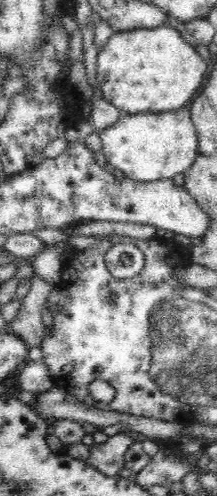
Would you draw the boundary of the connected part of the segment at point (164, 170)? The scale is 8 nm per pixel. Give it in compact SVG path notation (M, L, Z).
M191 105L170 112L143 112L123 115L117 123L100 132L102 152L110 169L119 169L133 181L152 182L171 179L192 167L198 153L198 132L190 112Z

